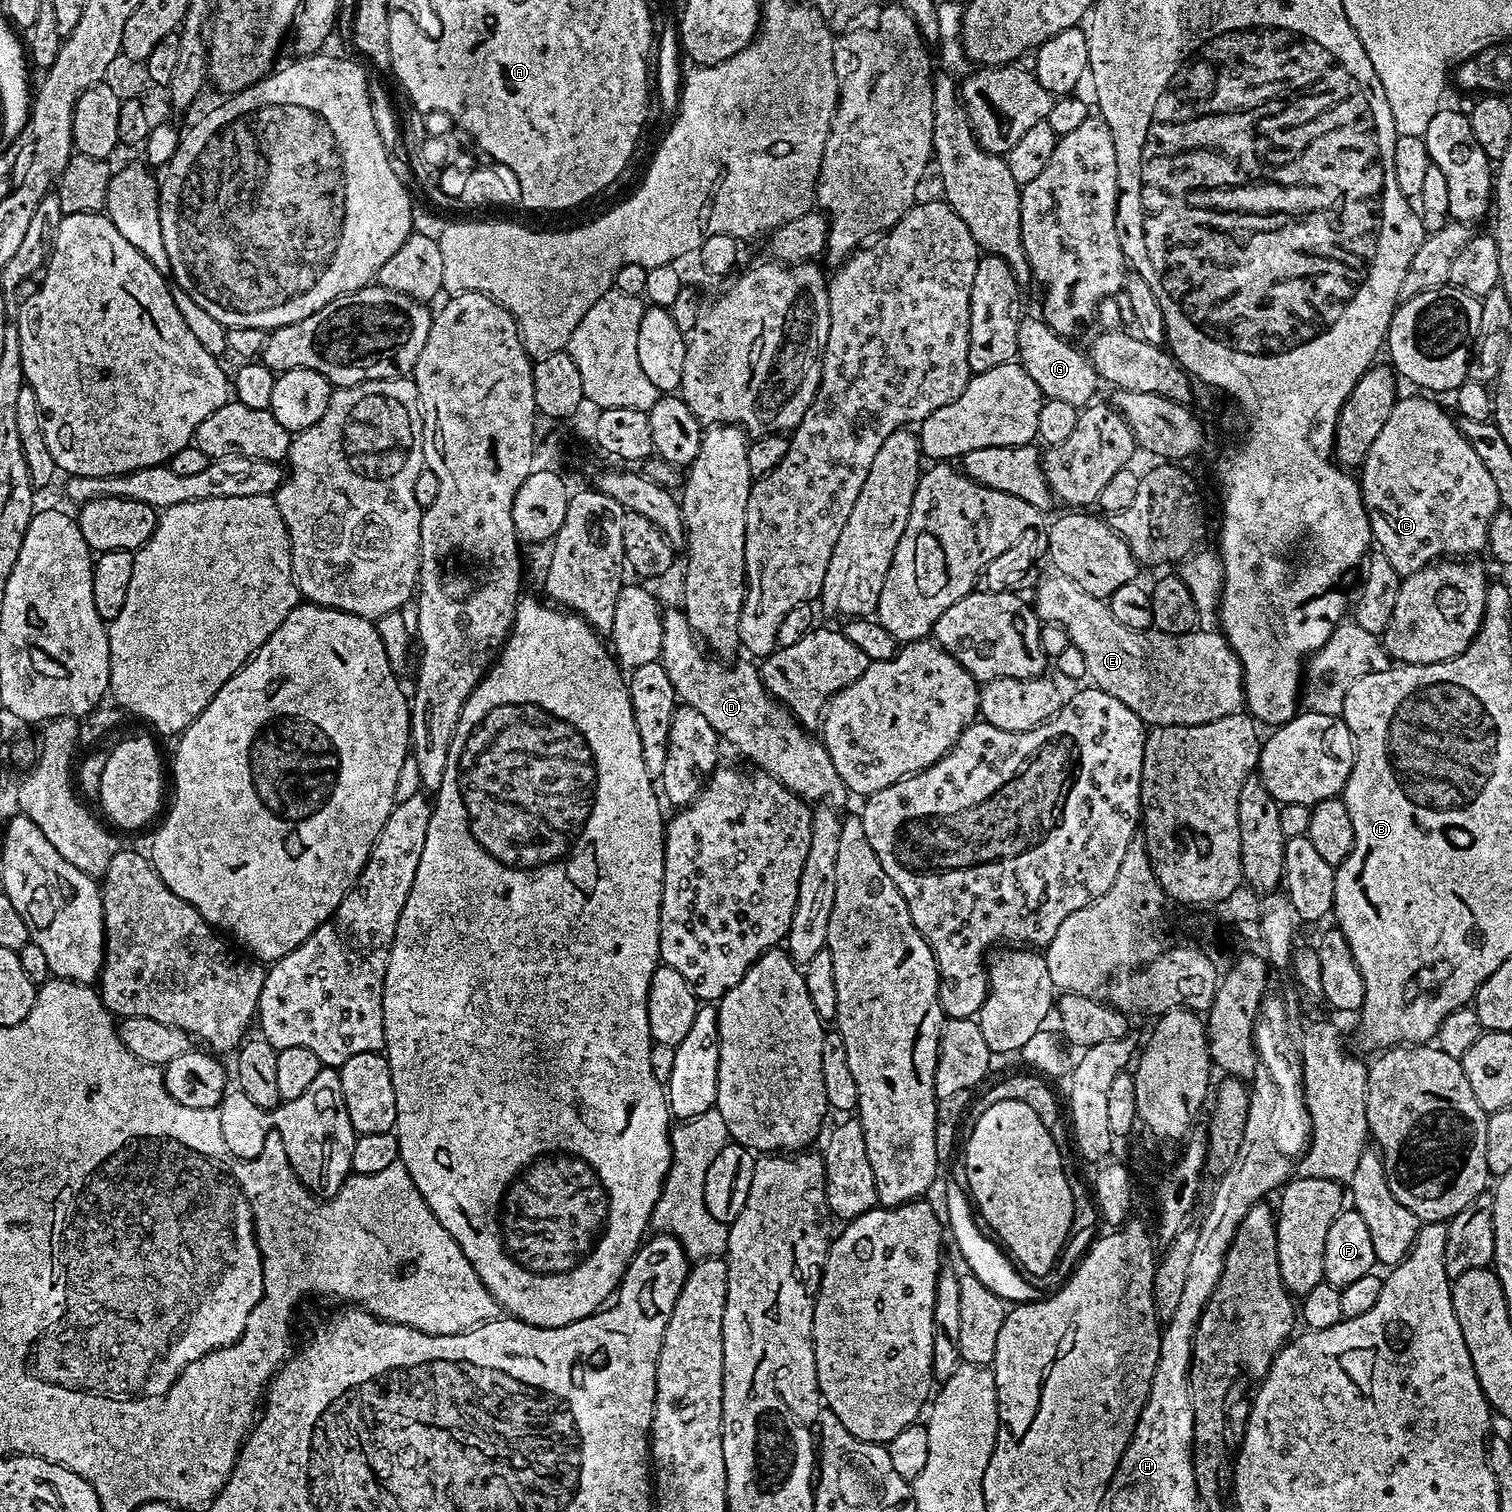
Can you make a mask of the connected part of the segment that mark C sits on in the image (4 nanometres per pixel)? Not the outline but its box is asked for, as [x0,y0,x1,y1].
[1358,394,1501,578]

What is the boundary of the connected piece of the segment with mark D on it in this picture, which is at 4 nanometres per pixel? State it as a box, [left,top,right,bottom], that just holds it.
[659,607,846,803]

